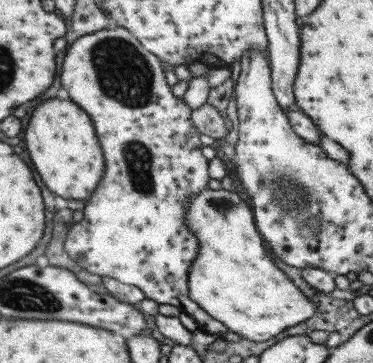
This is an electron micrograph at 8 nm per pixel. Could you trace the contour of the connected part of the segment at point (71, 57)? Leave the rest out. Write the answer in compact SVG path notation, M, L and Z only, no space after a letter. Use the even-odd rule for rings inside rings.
M103 28L77 38L67 47L60 75L61 86L69 98L79 104L93 120L99 139L106 172L98 190L85 201L83 219L71 224L64 247L67 254L91 274L111 277L126 285L136 286L161 304L175 306L194 318L198 329L219 337L230 330L189 297L189 268L197 258L200 241L185 225L190 201L208 190L211 180L209 161L203 155L199 131L192 121L191 107L173 94L167 83L159 57L149 52L127 30Z

